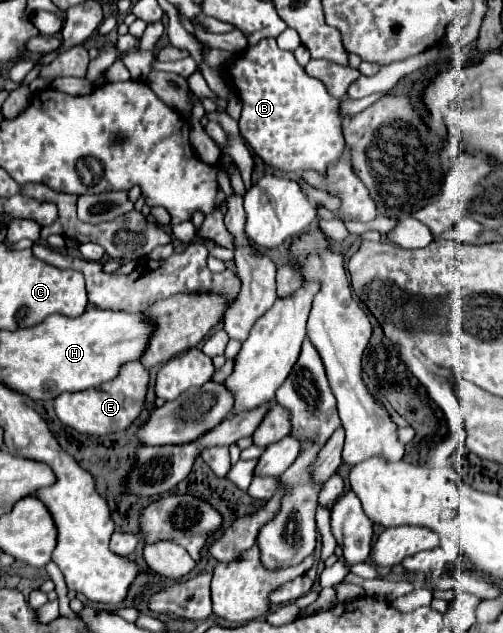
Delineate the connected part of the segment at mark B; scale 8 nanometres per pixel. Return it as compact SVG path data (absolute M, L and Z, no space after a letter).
M276 39L248 45L224 67L224 75L242 101L240 133L264 163L292 173L316 171L320 175L344 155L342 99L328 93L324 83L310 77L292 51L282 51Z

